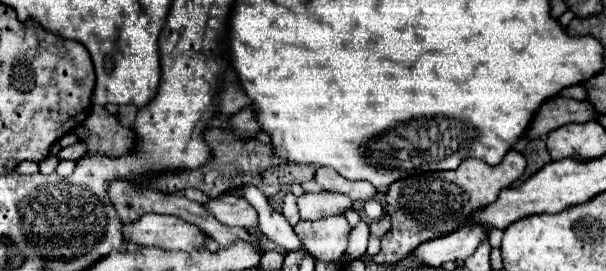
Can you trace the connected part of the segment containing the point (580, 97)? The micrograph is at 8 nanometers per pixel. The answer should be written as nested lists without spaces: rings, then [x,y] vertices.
[[[574,85],[568,88],[563,89],[559,96],[565,98],[573,98],[578,101],[585,101],[587,99],[586,88],[582,85]]]

